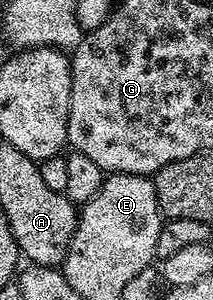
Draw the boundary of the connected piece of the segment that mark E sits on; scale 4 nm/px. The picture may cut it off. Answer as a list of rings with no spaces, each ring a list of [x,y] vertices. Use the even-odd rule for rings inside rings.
[[[116,172],[108,175],[103,181],[101,190],[89,198],[87,204],[82,205],[75,221],[75,233],[77,238],[77,252],[79,254],[97,254],[107,256],[107,262],[111,258],[111,266],[115,272],[136,272],[152,267],[157,248],[157,234],[161,234],[165,217],[159,210],[159,203],[155,194],[155,181],[151,176],[138,176],[137,174],[125,174]]]

